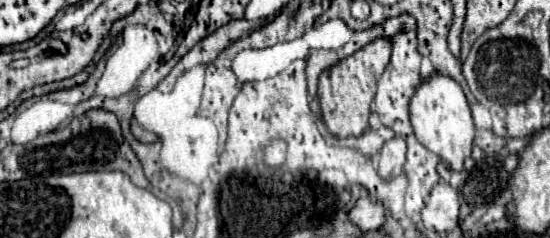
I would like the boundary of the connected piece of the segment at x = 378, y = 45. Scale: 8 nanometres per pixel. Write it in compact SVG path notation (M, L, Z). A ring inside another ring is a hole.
M378 37L320 75L318 99L322 107L322 119L332 135L348 137L348 135L360 135L368 129L370 103L376 93L376 83L384 73L386 65L390 63L390 53L392 53L392 41L388 37Z

